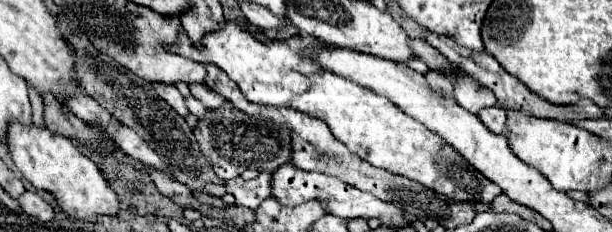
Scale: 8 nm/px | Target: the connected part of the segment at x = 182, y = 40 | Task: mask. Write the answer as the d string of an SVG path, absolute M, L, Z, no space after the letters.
M226 21L222 29L202 37L202 49L194 47L184 27L178 27L176 43L166 49L198 63L220 67L240 87L244 97L256 105L290 107L324 121L338 141L374 167L414 179L456 201L490 203L502 193L482 173L470 167L460 153L442 141L442 137L428 131L426 125L408 117L390 99L326 71L318 61L310 59L310 55L302 53L304 47L320 47L320 41L314 37L290 37L286 41L262 43L238 21Z

